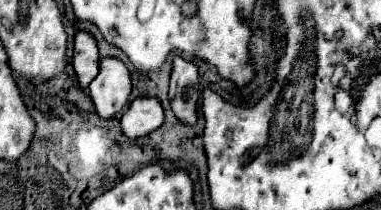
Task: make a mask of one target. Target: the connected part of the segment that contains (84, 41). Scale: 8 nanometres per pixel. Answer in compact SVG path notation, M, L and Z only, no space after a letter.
M79 31L77 37L75 37L73 67L77 71L81 87L87 87L97 77L97 73L99 73L99 49L97 49L97 41L87 31Z

